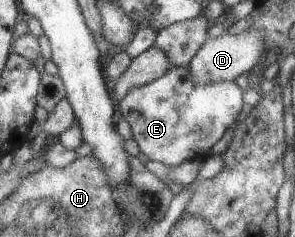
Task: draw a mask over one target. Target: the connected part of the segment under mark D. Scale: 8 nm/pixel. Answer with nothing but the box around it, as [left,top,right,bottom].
[188,30,264,84]

